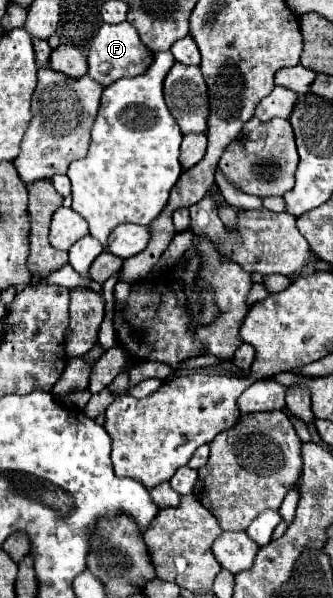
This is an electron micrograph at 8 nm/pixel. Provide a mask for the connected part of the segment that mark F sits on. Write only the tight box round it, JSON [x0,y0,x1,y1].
[89,22,153,86]

